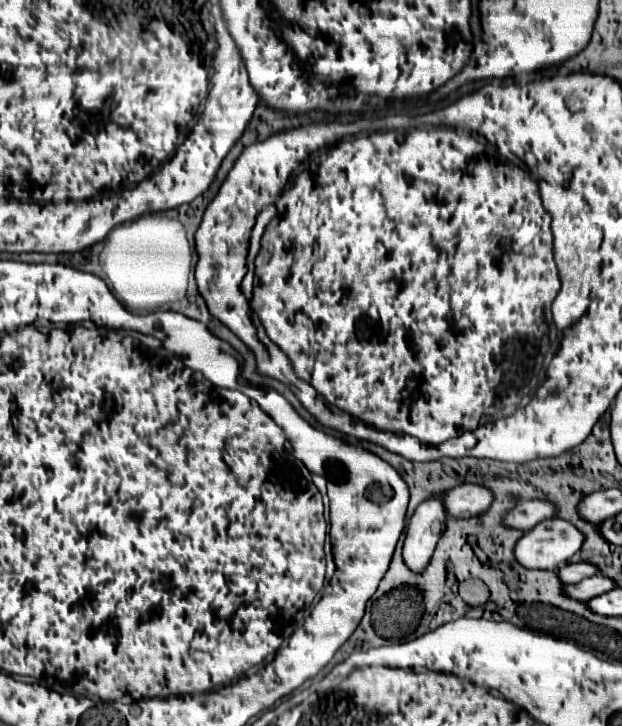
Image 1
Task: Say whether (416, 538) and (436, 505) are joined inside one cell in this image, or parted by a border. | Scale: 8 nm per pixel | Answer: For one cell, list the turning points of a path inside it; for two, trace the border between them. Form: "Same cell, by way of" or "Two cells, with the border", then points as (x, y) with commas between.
Same cell, by way of (421, 522)

